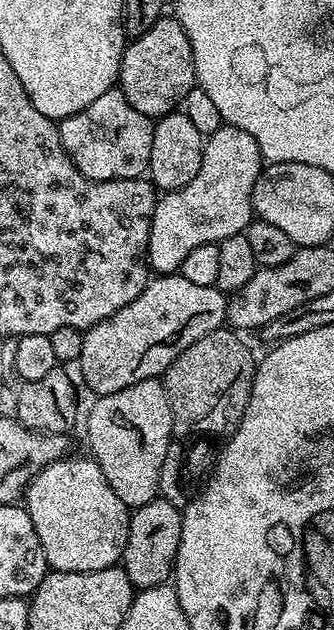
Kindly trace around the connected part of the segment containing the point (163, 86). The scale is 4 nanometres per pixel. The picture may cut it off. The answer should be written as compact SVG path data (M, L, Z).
M173 16L158 18L149 32L132 37L124 45L117 86L125 100L145 117L158 120L166 114L176 113L195 85L193 48L189 36L185 36L185 28L181 28Z

